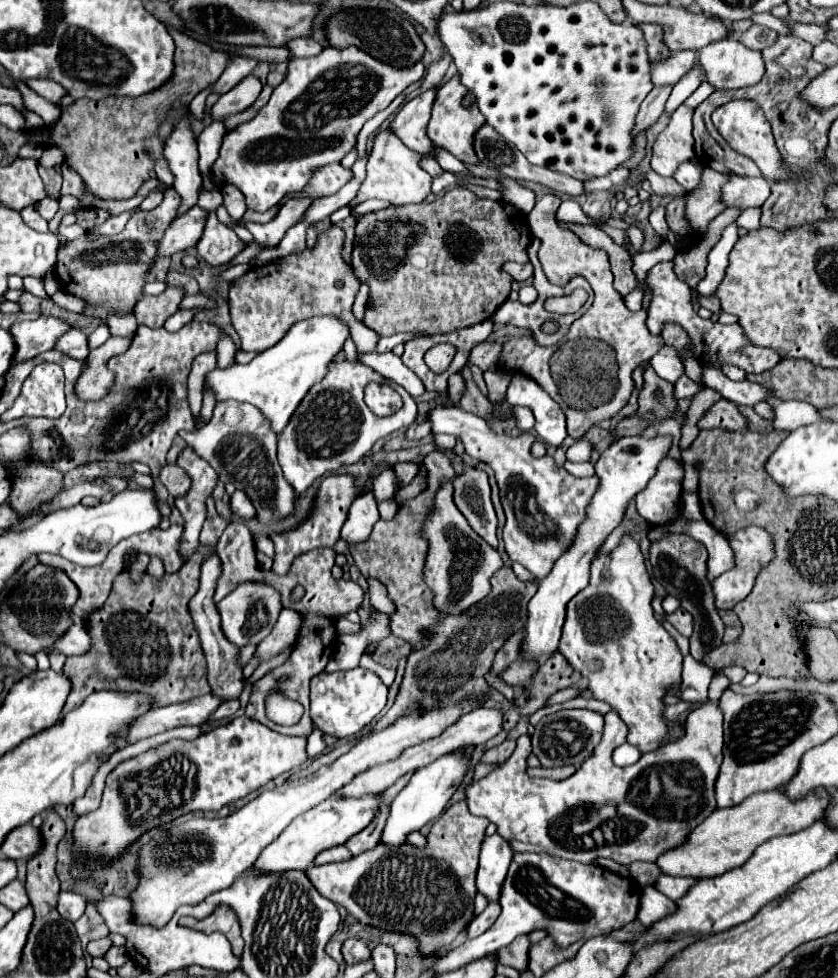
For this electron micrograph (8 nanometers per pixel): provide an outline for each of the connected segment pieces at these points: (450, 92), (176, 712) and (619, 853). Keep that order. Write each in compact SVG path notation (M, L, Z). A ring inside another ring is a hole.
M459 75L451 77L437 93L435 103L433 103L433 117L429 121L429 137L431 141L435 141L435 145L445 147L447 151L451 151L455 157L459 157L463 163L477 163L475 151L473 151L473 135L475 129L479 129L479 125L485 123L485 117L481 115L481 111L477 109L477 105L473 105L471 109L463 109L461 101L463 101L463 93L467 93L467 87L461 85Z
M203 695L185 703L175 703L167 707L155 709L155 713L147 713L139 725L135 725L135 733L131 733L131 743L139 739L163 733L167 729L175 729L181 725L203 725L217 711L217 707L225 703L219 695Z
M715 673L707 703L689 713L685 721L685 737L665 749L641 755L631 767L615 767L611 761L613 749L627 737L627 727L613 711L604 716L603 737L595 753L575 775L563 781L527 775L525 759L531 753L531 741L529 735L521 735L507 763L493 769L485 779L469 783L469 811L495 823L497 833L511 843L513 851L547 853L579 863L593 863L597 857L607 857L621 865L633 861L655 863L665 851L681 847L691 829L717 809L715 781L723 757L719 697L729 685L731 681L723 673ZM579 807L585 809L581 821L575 819L575 809Z

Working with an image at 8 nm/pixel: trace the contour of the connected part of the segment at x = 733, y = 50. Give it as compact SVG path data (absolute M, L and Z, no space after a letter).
M715 41L699 51L699 63L705 79L715 89L739 89L755 85L765 63L759 51L751 51L739 41Z

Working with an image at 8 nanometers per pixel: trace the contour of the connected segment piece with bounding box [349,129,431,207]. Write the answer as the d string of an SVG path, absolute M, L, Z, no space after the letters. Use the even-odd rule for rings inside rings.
M387 129L379 131L373 143L373 151L367 163L367 177L357 193L357 197L349 203L349 207L355 207L367 199L381 199L389 201L391 205L405 205L405 203L421 203L431 193L431 175L419 167L419 153L411 153L399 137L389 133Z

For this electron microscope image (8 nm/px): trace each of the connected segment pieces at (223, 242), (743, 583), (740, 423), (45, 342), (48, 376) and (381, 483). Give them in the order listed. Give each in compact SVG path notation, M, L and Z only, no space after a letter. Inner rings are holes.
M211 213L203 237L197 243L197 253L209 267L221 267L227 265L245 247L247 243L241 241L233 229L223 225L215 213Z
M759 527L741 529L739 533L735 533L735 537L731 537L729 545L733 545L731 549L735 551L735 563L737 563L737 567L731 569L731 571L727 571L727 573L723 573L723 575L719 575L713 581L715 605L719 605L719 609L733 609L737 603L741 603L751 593L759 569L763 565L767 565L767 561L771 561L771 557L773 557L771 535L765 529L759 529Z
M719 399L699 419L697 427L699 429L717 427L717 429L727 429L727 431L743 431L743 429L747 429L747 419L739 413L739 409L731 401Z
M41 315L39 319L33 319L33 321L15 323L9 329L17 343L15 361L31 359L43 351L53 349L57 339L65 335L69 329L71 329L69 323L65 323L63 319L51 317L51 315Z
M39 363L21 387L15 405L5 413L5 421L24 416L61 417L65 409L63 369L55 363Z
M383 471L375 483L373 483L373 495L377 501L385 501L385 499L391 499L393 493L395 493L395 485L393 485L393 471Z

